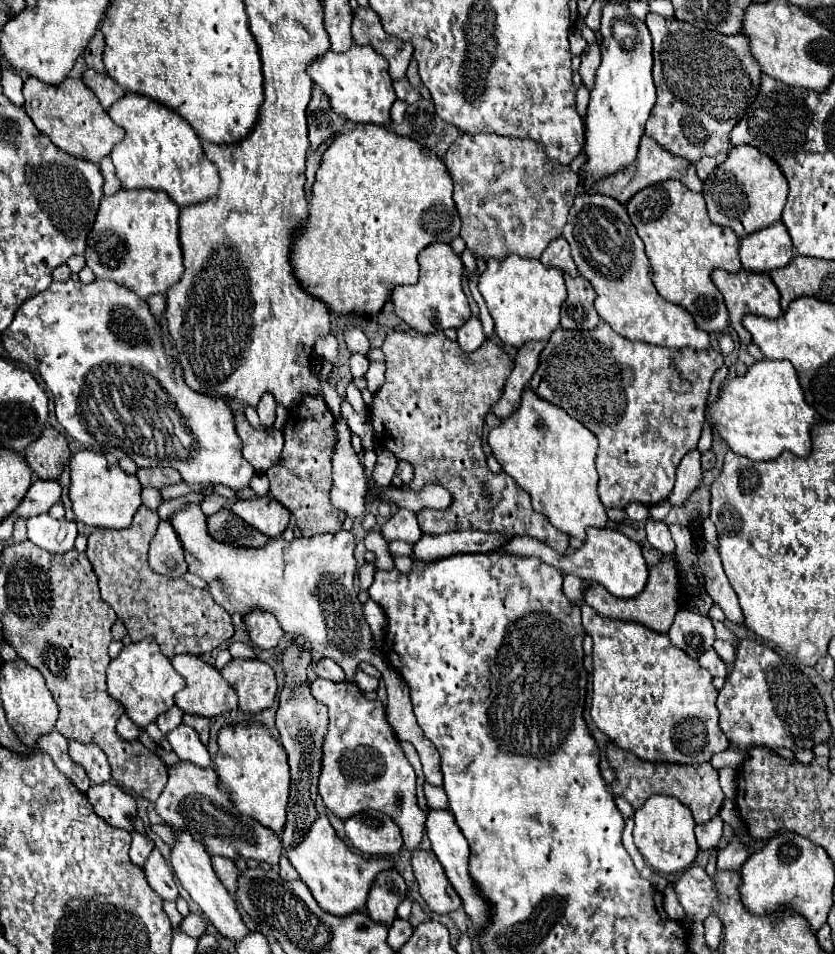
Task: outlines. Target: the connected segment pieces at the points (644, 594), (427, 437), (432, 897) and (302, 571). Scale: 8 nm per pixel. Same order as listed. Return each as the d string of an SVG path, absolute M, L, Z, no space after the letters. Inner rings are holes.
M663 555L661 561L657 561L651 569L649 569L649 581L645 585L645 589L641 591L641 595L631 597L631 599L617 599L613 595L609 595L607 589L603 589L599 583L591 583L585 591L585 603L591 605L599 615L603 617L611 617L611 619L625 619L625 621L635 621L641 623L653 631L661 631L667 633L673 617L679 609L683 609L683 605L679 601L683 601L683 587L681 587L681 579L679 579L679 571L675 565L675 557L673 555Z
M415 329L409 331L391 331L385 337L383 343L385 353L385 383L375 393L373 405L371 405L371 421L375 427L377 439L397 455L397 459L409 461L415 469L415 477L409 483L413 491L421 489L427 483L443 485L453 495L453 505L445 511L433 511L433 509L421 509L417 513L419 527L423 533L439 535L445 531L457 531L457 529L479 529L479 531L497 531L505 537L517 537L517 535L529 535L551 549L565 553L569 547L569 535L559 531L549 523L547 517L537 513L531 505L531 497L513 483L513 477L507 473L493 473L487 467L485 453L481 449L481 431L483 431L483 419L491 411L491 405L497 403L503 395L503 387L507 377L513 371L513 359L507 355L503 345L487 339L477 351L473 353L461 353L459 345L445 337L443 331L435 333L419 333Z
M415 849L411 865L419 885L419 893L435 913L447 915L461 907L461 899L447 881L447 875L443 873L443 867L433 851Z
M197 503L183 505L179 511L169 515L169 523L173 525L179 541L183 543L189 573L209 583L209 593L227 613L247 615L253 609L273 613L287 635L293 635L293 637L303 635L315 653L337 661L343 667L347 681L353 679L359 663L369 661L369 655L373 655L371 651L373 637L363 617L363 605L357 599L357 591L353 585L353 577L355 577L353 549L357 545L353 531L339 529L337 533L313 535L311 539L301 537L301 539L293 539L291 543L277 537L277 539L269 539L267 545L261 549L247 549L247 547L225 545L217 541L215 537L209 537L207 517Z

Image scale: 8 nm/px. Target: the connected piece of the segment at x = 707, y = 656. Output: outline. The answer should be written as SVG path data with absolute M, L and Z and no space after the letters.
M709 649L707 653L703 653L699 657L701 667L705 667L713 677L727 677L727 665L719 659L719 655L715 653L715 649Z

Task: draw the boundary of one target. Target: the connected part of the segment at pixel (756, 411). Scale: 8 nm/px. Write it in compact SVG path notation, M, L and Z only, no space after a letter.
M761 359L747 367L745 375L729 379L717 399L705 407L705 419L731 451L757 459L777 459L783 451L807 457L811 451L811 425L819 421L817 413L805 403L797 373L789 361Z

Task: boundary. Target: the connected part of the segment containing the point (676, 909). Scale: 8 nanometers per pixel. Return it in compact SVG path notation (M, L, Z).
M669 883L669 885L667 885L667 889L665 889L663 907L665 907L667 917L669 917L669 919L673 919L673 921L681 921L681 919L685 917L685 911L683 911L683 907L681 907L681 905L679 905L679 901L677 901L677 895L675 895L675 891L673 891L673 885L671 885L671 883Z

